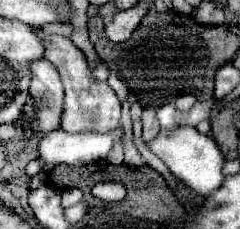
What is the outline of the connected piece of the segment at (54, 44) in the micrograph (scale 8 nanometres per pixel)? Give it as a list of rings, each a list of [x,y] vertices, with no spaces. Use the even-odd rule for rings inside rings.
[[[42,32],[42,40],[46,46],[44,58],[50,60],[60,72],[66,100],[62,114],[62,130],[66,132],[84,132],[84,130],[108,130],[120,124],[120,100],[114,90],[106,82],[94,82],[90,76],[90,68],[86,64],[86,56],[70,38],[64,36],[48,36]]]

